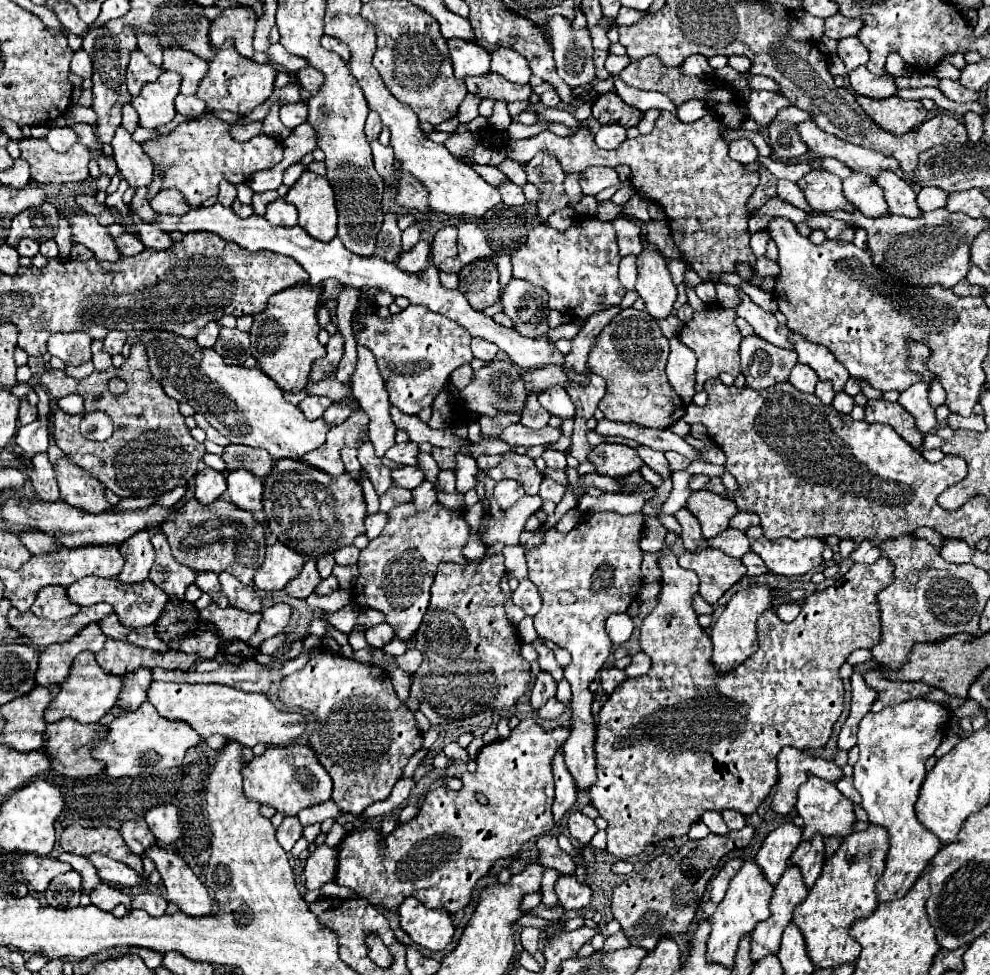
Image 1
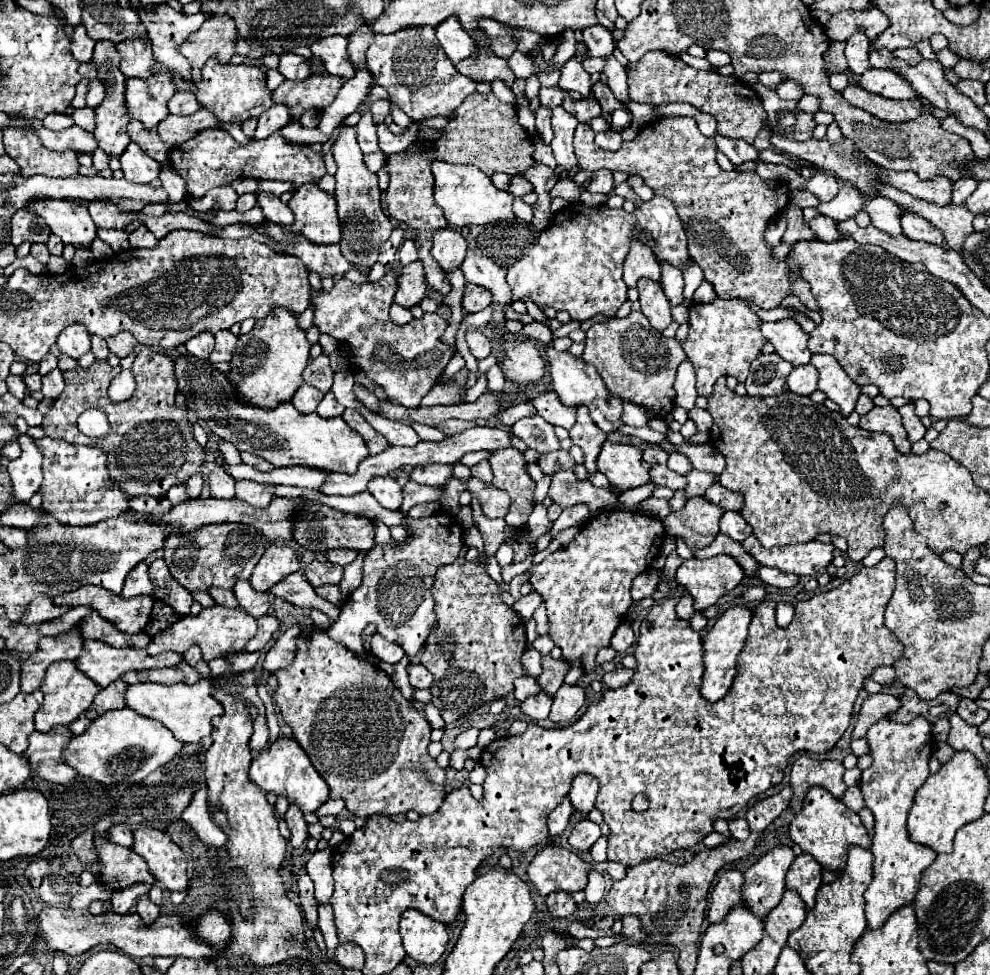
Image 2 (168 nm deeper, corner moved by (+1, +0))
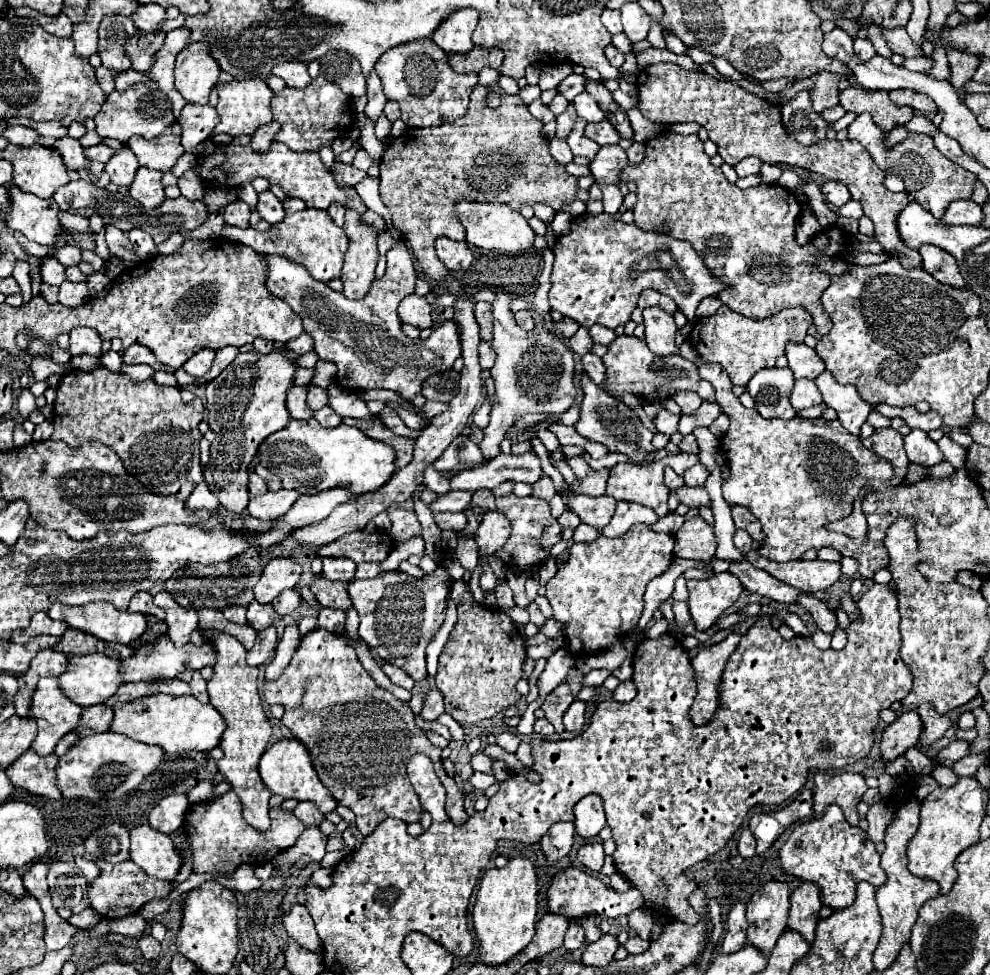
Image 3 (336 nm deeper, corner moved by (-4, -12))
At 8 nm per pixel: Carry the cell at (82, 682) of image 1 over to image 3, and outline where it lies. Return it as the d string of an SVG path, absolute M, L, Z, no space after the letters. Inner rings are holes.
M42 678L32 700L30 716L34 716L38 724L38 736L32 742L32 748L40 756L52 754L58 740L80 722L82 706L76 706L58 688L58 678Z

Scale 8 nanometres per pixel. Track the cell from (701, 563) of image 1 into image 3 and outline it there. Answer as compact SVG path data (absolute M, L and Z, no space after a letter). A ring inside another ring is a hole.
M720 572L704 580L688 580L688 606L696 630L704 632L712 628L724 610L738 600L742 590L742 582L730 572Z

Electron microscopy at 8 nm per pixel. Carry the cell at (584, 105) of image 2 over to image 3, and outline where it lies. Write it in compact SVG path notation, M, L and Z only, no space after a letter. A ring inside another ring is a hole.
M604 120L604 122L596 122L596 124L586 124L584 128L584 136L598 142L600 146L606 146L606 144L618 144L620 136L618 132L614 130L614 126Z

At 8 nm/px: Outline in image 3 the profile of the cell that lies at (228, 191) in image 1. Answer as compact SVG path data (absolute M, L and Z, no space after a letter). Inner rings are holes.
M234 200L224 208L224 222L226 224L246 228L248 218L250 218L250 208L248 208L248 204L244 200Z

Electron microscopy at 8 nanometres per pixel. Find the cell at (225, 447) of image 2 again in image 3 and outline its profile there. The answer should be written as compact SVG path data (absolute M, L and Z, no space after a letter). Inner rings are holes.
M250 470L250 482L248 482L248 488L250 488L250 496L258 496L258 494L266 492L266 482L264 482L260 476L256 476L254 470Z

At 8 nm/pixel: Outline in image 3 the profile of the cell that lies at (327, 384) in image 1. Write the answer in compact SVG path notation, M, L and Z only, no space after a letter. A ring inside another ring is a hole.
M426 466L426 468L424 468L424 486L430 488L430 490L434 490L436 494L450 492L450 490L448 490L448 488L450 488L450 486L448 486L448 478L446 478L444 474L436 472L434 466Z

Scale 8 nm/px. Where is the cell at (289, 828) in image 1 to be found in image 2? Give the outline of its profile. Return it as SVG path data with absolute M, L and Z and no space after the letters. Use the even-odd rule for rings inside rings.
M289 804L287 812L285 812L285 822L287 822L289 830L291 830L289 844L293 848L299 848L307 840L309 834L307 834L307 822L305 822L303 812L301 812L301 808L297 804Z

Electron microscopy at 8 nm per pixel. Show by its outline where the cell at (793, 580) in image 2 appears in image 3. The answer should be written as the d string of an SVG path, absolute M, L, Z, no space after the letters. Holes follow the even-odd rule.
M800 592L800 598L796 600L796 604L800 604L802 608L806 608L812 614L812 618L814 618L814 622L816 622L816 626L820 630L824 630L828 634L834 632L834 628L836 628L836 614L832 610L828 610L826 604L816 602L816 598L812 598L812 594L804 594L804 592Z

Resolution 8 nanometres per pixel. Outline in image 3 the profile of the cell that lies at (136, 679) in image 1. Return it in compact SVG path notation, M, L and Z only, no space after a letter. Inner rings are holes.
M96 704L96 706L88 706L82 710L82 720L76 728L76 732L80 736L90 736L90 734L98 734L98 732L106 732L112 724L114 718L114 710L108 708L106 704Z

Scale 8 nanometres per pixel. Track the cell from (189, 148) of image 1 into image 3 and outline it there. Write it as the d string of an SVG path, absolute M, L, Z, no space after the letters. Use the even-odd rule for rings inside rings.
M274 142L266 154L258 154L252 148L244 148L244 146L236 146L236 144L224 146L224 148L216 146L210 156L198 158L198 176L206 186L210 184L210 186L220 186L220 188L222 186L224 188L238 188L238 186L244 186L244 184L252 182L254 178L262 176L270 184L278 184L288 198L304 200L308 208L322 208L324 210L332 202L338 202L342 206L350 206L360 212L366 210L364 202L360 200L360 196L356 194L354 188L350 188L350 186L338 188L336 186L332 172L324 168L318 152L294 152L282 142Z

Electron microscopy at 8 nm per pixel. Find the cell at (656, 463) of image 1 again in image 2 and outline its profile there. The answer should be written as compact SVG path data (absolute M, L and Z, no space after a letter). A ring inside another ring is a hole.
M661 464L651 466L651 482L655 482L657 486L667 486L671 490L683 490L687 486L685 476L679 476L679 474L675 474L673 470L669 470L667 466L661 466Z

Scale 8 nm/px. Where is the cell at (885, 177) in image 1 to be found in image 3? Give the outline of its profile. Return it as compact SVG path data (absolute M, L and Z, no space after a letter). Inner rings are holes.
M920 246L920 256L922 256L922 264L924 270L928 270L938 282L948 284L948 286L956 286L956 288L964 288L964 278L960 274L960 268L956 266L956 258L952 258L952 254L948 254L946 250L940 250L938 246Z

